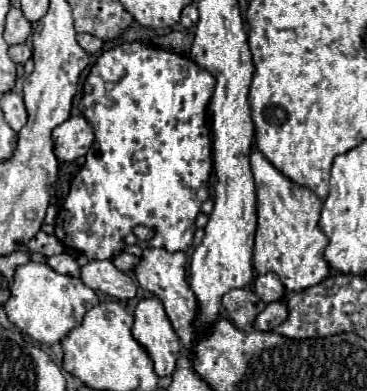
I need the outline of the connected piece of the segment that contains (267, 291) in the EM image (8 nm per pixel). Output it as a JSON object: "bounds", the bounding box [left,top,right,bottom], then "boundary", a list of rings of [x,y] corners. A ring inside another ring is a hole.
{"bounds":[253,272,285,304],"boundary":[[[273,272],[257,276],[255,284],[253,284],[253,290],[255,290],[255,294],[259,294],[259,298],[265,304],[275,302],[275,300],[283,300],[283,296],[285,296],[285,286],[281,284],[279,276],[273,274]]]}

